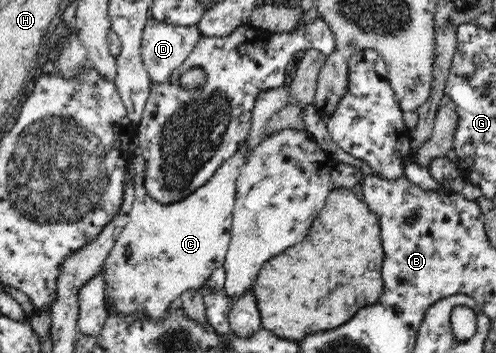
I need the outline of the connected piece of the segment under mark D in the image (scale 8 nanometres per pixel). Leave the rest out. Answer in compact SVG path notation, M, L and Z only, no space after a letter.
M150 18L143 27L142 53L145 68L148 70L152 84L161 84L168 81L175 69L178 69L186 58L197 46L198 40L202 37L199 26L180 26L162 22L156 22Z

